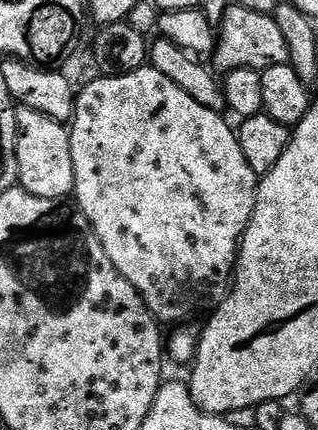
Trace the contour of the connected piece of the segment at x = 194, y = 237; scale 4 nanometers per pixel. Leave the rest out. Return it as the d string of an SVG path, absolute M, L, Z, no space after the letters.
M150 66L141 67L124 76L104 74L92 85L80 87L75 97L75 115L69 121L69 131L75 171L73 196L77 201L77 207L91 223L91 228L97 234L105 254L109 254L109 262L117 266L121 278L133 285L137 294L141 294L148 310L164 325L182 325L190 321L187 320L190 316L195 316L198 312L210 314L222 304L235 275L235 261L239 259L239 242L255 209L255 193L259 190L260 177L255 175L249 162L245 162L245 154L241 154L236 129L230 128L226 119L228 120L228 117L224 113L209 110L209 106L201 106L201 102L189 98L189 94L185 94L181 86L169 82L165 74Z

